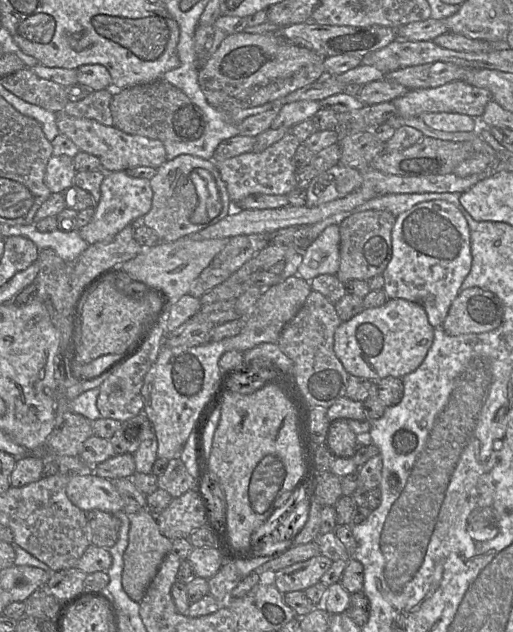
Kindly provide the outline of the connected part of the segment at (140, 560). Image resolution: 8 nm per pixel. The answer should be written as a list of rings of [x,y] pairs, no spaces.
[[[148,509],[129,514],[128,546],[123,555],[122,587],[127,595],[140,603],[163,559],[171,551],[172,540],[159,530],[156,516]]]

